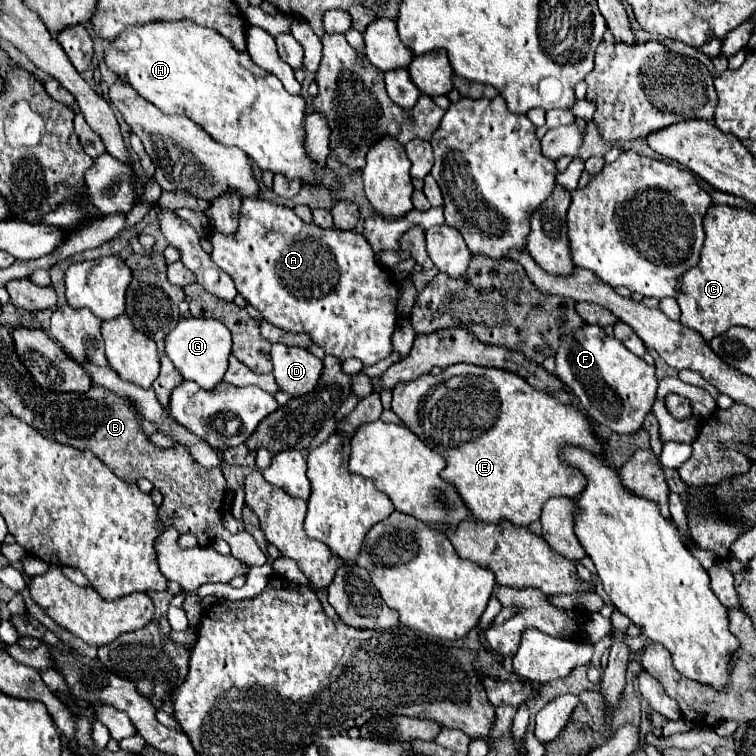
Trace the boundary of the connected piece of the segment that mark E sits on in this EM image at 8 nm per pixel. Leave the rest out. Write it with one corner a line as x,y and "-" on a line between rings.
456,364
456,366
448,366
442,374
438,376
432,376
432,374
426,374
426,376
420,376
408,384
398,384
394,390
392,390
392,412
396,416
402,418
402,422
416,434
420,436
420,440
434,448
444,460
446,460
446,468
442,470
442,478
452,482
462,500
468,504
468,508
472,510
472,516
480,522
502,522
502,520
508,520
510,524
514,526
528,526
532,524
534,520
540,518
540,510
542,510
542,504
552,498
552,496
568,496
568,498
578,498
578,494
586,488
586,478
584,474
578,470
578,468
572,468
568,464
562,464
560,462
560,450
564,444
572,444
572,446
580,446
584,450
594,450
596,454
602,454
604,452
604,442
600,442
594,434
594,424
590,420
590,416
586,412
582,412
582,408
578,406
572,406
572,404
560,404
556,402
556,398
552,398
550,394
546,392
540,392
536,388
532,388
522,376
516,376
514,372
504,372
500,368
480,368
480,366
472,366
472,364

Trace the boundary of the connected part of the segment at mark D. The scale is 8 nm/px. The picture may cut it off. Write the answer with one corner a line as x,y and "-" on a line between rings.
274,344
270,350
274,364
274,378
282,392
290,396
308,394
322,372
322,360
312,356
304,348
292,348
286,344

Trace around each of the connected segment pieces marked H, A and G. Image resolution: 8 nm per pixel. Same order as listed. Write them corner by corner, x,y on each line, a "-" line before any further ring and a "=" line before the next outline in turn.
190,20
124,28
110,42
104,62
164,114
188,116
216,142
242,148
260,170
280,172
290,180
298,176
304,184
314,180
318,186
334,186
334,174
326,166
318,168
304,152
304,98
288,94
274,74
258,68
248,52
238,52
216,30
=
244,198
242,200
242,210
240,210
238,232
226,236
226,234
220,234
220,232
212,230
210,232
210,244
212,244
212,260
234,280
238,292
248,300
248,304
252,304
264,316
266,322
270,322
270,324
274,324
274,326
278,326
278,328
282,328
284,332
290,332
290,334
308,334
316,346
324,348
326,354
336,356
340,362
344,362
346,358
358,358
364,366
370,366
370,364
376,364
378,360
384,360
386,356
390,356
394,352
392,350
392,334
394,334
394,328
396,328
396,304
398,304
400,288
396,284
388,284
388,280
390,280
388,270
380,262
376,262
372,246
368,244
368,240
364,240
362,234
352,232
352,230
346,230
346,232
344,230
324,230
314,222
312,224
302,222
294,214
294,210
290,210
290,208
260,200
260,198
=
182,318
178,326
166,338
166,356
174,362
174,366
182,372
184,380
192,380
198,386
210,390
218,382
222,382
224,372
228,368
228,356
232,348
230,330
212,318

